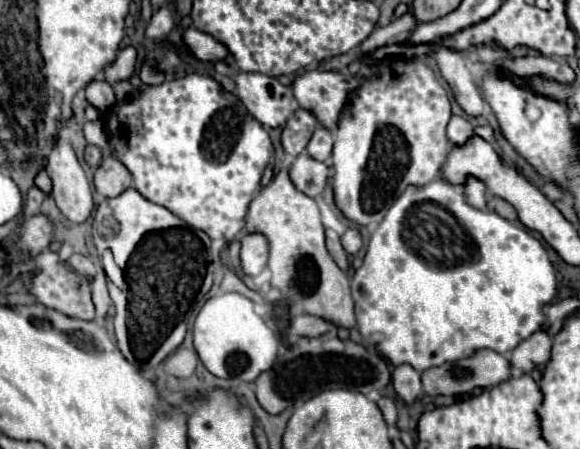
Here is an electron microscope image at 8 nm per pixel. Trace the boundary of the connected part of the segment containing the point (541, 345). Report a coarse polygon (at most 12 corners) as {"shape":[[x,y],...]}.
{"shape":[[538,331],[510,355],[518,373],[532,373],[552,355],[552,337]]}

